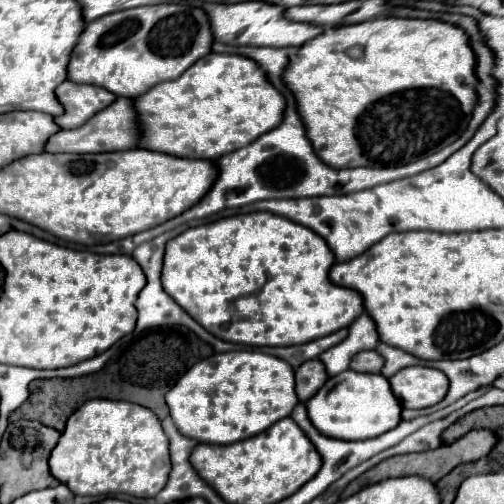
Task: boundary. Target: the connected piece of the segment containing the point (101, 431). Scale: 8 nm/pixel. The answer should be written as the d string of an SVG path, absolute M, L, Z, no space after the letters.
M92 399L68 417L66 429L50 457L52 475L76 495L128 493L154 497L168 481L168 437L148 407L128 401Z

